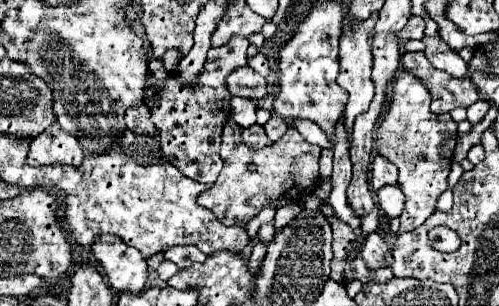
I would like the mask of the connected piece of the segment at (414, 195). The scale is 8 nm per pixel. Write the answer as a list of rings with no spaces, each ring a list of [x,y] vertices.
[[[400,71],[400,77],[394,81],[388,113],[376,131],[376,147],[378,153],[400,171],[398,185],[406,195],[406,207],[400,215],[400,233],[412,231],[434,213],[438,197],[448,189],[452,153],[456,147],[456,121],[448,113],[434,115],[430,111],[430,93],[424,83],[412,73]]]

